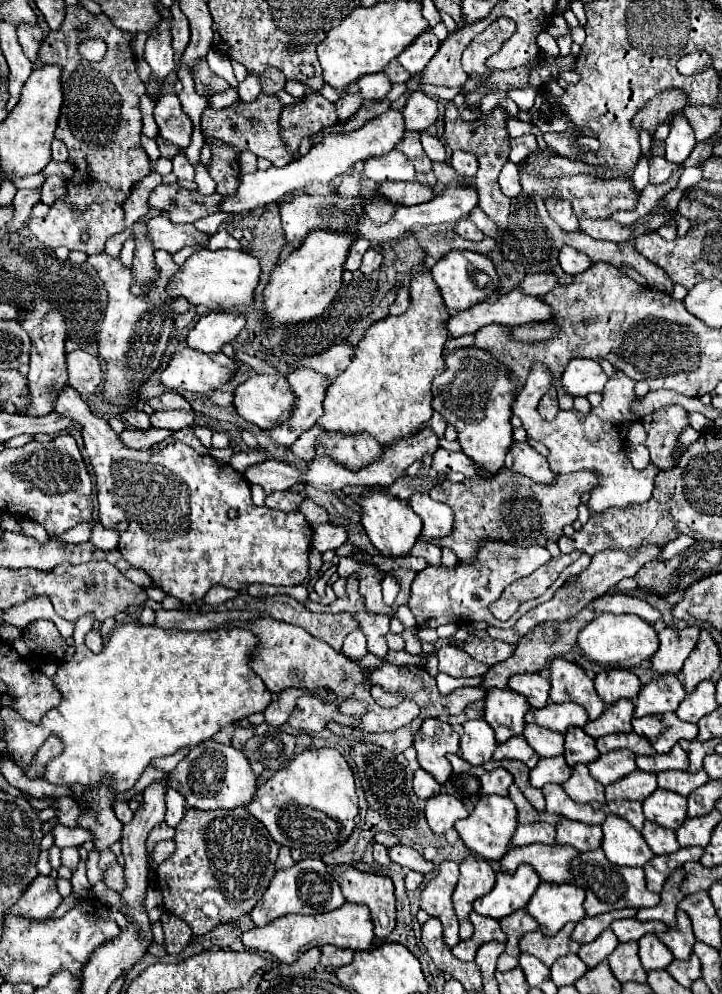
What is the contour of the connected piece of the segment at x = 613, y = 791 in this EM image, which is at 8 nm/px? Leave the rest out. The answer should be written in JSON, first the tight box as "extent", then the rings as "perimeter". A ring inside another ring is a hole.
{"extent":[605,769,657,801],"perimeter":[[[635,769],[629,773],[629,777],[623,777],[621,781],[615,781],[613,785],[605,787],[607,801],[615,799],[631,799],[631,801],[643,801],[657,789],[657,777],[653,773],[645,773]]]}

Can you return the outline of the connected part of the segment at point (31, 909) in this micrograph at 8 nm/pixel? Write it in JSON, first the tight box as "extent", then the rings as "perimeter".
{"extent":[7,875,61,921],"perimeter":[[[37,875],[29,883],[29,889],[25,889],[25,893],[21,895],[17,905],[13,905],[7,913],[41,921],[47,919],[57,909],[59,903],[61,903],[61,895],[57,893],[55,879]]]}

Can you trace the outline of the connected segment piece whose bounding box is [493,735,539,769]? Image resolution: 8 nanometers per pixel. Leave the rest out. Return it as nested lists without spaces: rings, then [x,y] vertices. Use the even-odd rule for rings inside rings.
[[[517,735],[517,737],[511,737],[509,741],[501,743],[499,749],[493,753],[493,759],[519,759],[529,769],[533,769],[537,765],[537,761],[539,761],[539,755],[529,747],[525,737]]]

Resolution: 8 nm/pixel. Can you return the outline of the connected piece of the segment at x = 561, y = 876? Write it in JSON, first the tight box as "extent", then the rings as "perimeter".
{"extent":[497,845,579,883],"perimeter":[[[525,845],[525,847],[511,847],[505,853],[505,859],[497,861],[501,873],[513,873],[519,865],[531,865],[537,875],[547,883],[571,883],[569,863],[579,853],[569,845]]]}

